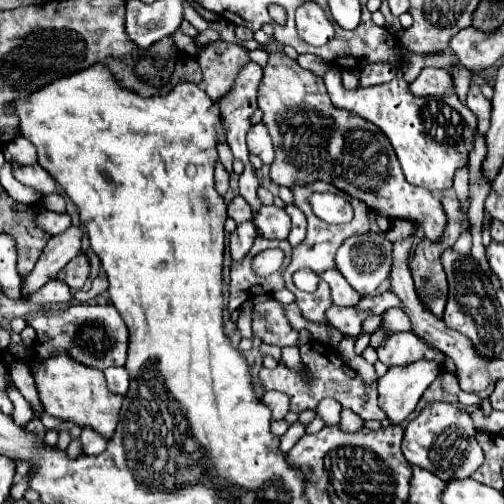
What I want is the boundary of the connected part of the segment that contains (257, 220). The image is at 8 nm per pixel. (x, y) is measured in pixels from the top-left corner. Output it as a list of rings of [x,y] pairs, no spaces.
[[[262,206],[260,212],[254,216],[254,226],[260,236],[266,238],[286,238],[290,232],[290,216],[284,208],[278,206]]]

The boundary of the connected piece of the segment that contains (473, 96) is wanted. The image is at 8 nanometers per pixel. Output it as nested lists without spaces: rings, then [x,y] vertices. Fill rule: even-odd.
[[[476,84],[470,86],[466,106],[474,112],[474,116],[478,120],[478,130],[484,134],[488,130],[488,124],[490,124],[490,102],[484,98],[484,94],[480,92],[480,88]]]

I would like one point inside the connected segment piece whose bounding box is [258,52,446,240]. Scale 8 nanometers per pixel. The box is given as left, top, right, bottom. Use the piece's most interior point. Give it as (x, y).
(312, 138)

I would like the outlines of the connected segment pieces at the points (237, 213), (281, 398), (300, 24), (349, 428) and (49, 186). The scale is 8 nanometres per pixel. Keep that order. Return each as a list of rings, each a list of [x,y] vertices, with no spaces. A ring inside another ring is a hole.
[[[234,196],[232,202],[228,204],[228,218],[236,220],[236,222],[242,222],[242,220],[250,220],[252,218],[250,206],[246,204],[246,200],[242,196]]]
[[[266,392],[262,396],[262,402],[272,410],[272,420],[282,420],[288,412],[288,396],[282,394],[282,392]]]
[[[306,2],[296,10],[298,36],[310,46],[324,46],[334,36],[334,26],[318,4]]]
[[[342,410],[342,420],[340,420],[340,430],[342,432],[358,432],[364,426],[364,420],[356,416],[352,410]]]
[[[40,164],[20,166],[20,168],[16,168],[12,174],[14,174],[14,178],[16,178],[18,182],[22,182],[24,186],[30,186],[30,188],[34,188],[34,190],[38,190],[42,196],[50,196],[50,194],[54,194],[54,192],[58,190],[54,178],[52,178]]]

